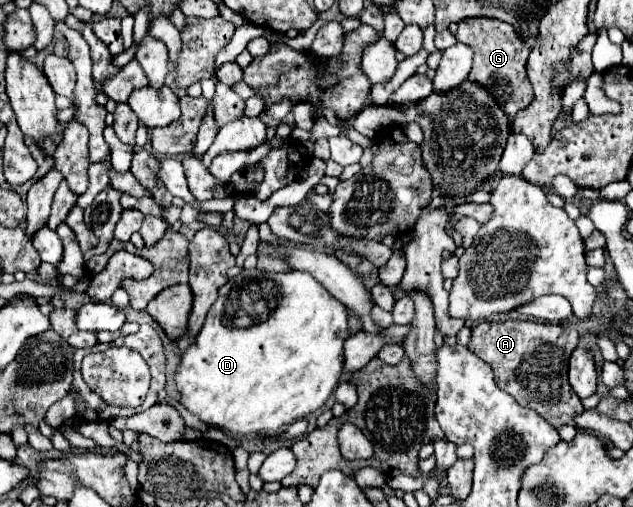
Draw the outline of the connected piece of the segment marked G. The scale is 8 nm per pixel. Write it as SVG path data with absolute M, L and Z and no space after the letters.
M471 17L463 19L457 29L457 41L469 45L473 49L473 69L469 73L469 81L485 87L493 99L501 105L509 121L513 121L513 115L521 111L521 107L529 107L533 101L533 87L527 81L527 57L531 51L529 39L523 39L513 25L503 23L499 19L487 19L487 17Z

